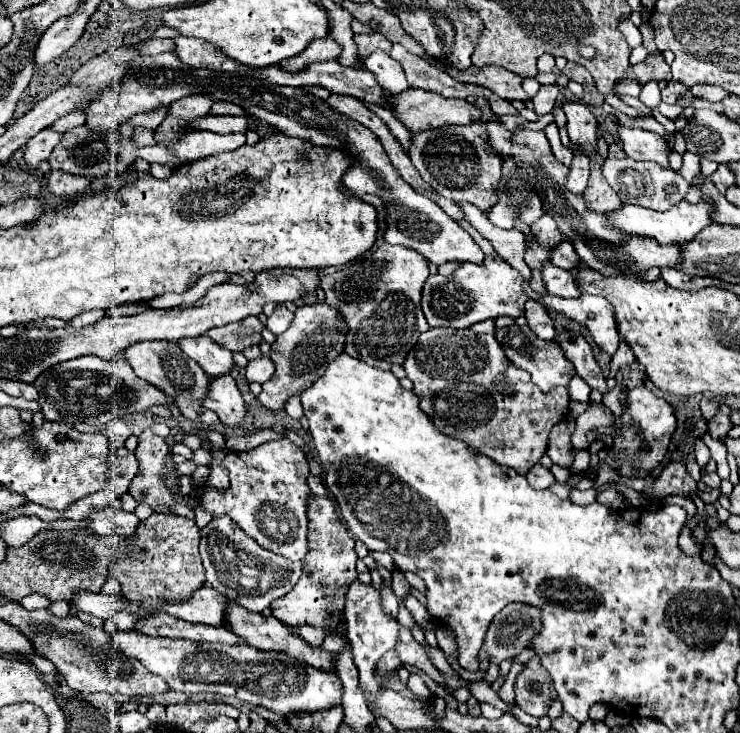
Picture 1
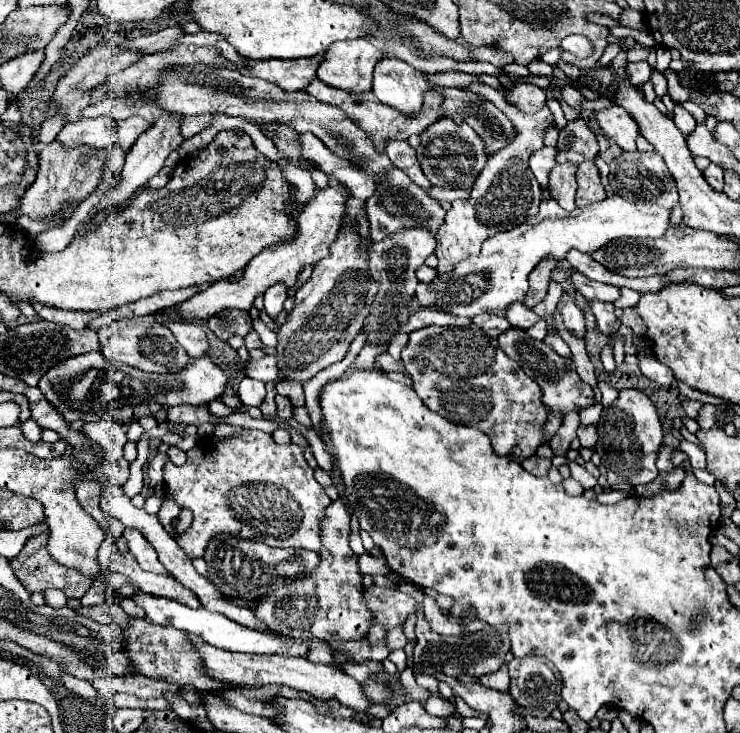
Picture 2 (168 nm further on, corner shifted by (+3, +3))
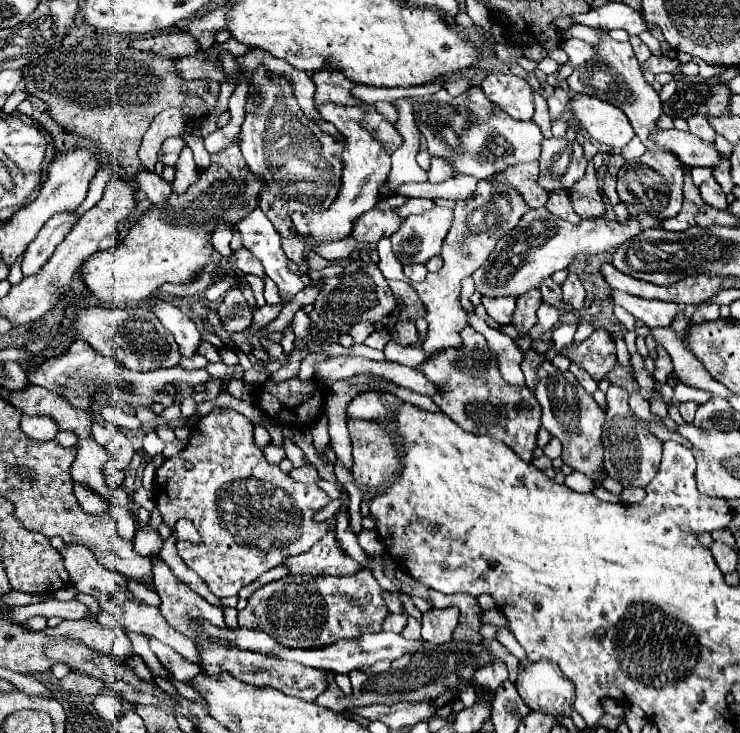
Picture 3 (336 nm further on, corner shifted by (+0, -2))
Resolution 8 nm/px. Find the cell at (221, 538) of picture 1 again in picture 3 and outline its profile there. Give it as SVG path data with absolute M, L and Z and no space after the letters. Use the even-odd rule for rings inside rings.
M329 525L331 529L327 535L313 545L311 551L285 559L285 565L291 573L301 575L355 575L361 571L361 565L345 555L345 551L339 547L335 539L335 525Z

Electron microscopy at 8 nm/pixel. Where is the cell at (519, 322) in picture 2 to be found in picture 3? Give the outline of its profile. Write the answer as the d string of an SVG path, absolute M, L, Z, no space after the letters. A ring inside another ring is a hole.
M483 295L481 303L485 305L489 317L493 317L499 325L511 323L513 309L515 309L515 297L513 295L505 295L505 297L497 297L497 299L489 299Z

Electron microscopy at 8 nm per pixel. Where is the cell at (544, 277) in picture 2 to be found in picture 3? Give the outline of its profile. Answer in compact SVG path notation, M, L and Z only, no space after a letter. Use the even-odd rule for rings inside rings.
M539 289L527 291L525 295L517 297L517 311L513 313L513 327L517 329L519 337L525 337L527 331L537 323L539 305L541 305Z

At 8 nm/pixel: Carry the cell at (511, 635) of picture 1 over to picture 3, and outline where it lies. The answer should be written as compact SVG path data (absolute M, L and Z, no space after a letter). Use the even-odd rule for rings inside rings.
M449 641L443 645L427 645L421 651L417 651L413 655L413 661L409 663L409 667L405 667L403 671L383 671L379 675L367 675L365 673L365 695L357 697L357 695L343 695L341 689L337 687L333 675L329 677L329 687L325 693L321 693L315 703L319 707L331 707L337 713L347 713L351 709L357 707L365 707L365 705L391 705L391 703L399 703L399 701L421 701L421 699L435 699L445 695L449 689L459 693L457 681L465 679L467 683L471 683L473 673L477 671L477 667L481 667L483 663L489 663L491 659L501 659L507 663L509 667L509 679L515 683L517 681L517 669L519 669L519 659L515 655L511 655L499 641L485 641L483 645L473 645L473 643L465 643L465 641Z

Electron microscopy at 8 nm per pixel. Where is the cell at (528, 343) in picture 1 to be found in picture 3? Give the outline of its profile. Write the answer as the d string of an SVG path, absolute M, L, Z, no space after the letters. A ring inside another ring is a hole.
M545 361L545 367L539 367L543 375L539 375L539 385L535 391L537 401L543 407L543 427L563 443L563 463L573 471L579 471L593 479L595 487L601 487L607 477L603 465L603 441L601 441L601 425L605 421L605 413L595 403L595 399L577 383L571 371L559 371L553 363Z

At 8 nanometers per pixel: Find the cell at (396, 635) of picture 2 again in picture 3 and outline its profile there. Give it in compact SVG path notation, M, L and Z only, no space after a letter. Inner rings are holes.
M409 617L407 627L403 629L403 635L405 635L407 639L419 639L419 637L421 637L421 621L415 619L415 617Z

